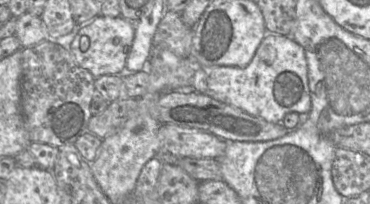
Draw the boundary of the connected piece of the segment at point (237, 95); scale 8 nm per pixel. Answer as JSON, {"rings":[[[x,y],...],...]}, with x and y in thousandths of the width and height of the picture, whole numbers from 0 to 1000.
{"rings":[[[722,162],[665,328],[584,324],[557,353],[568,475],[722,598],[759,603],[778,554],[841,539],[824,250],[781,176]]]}

